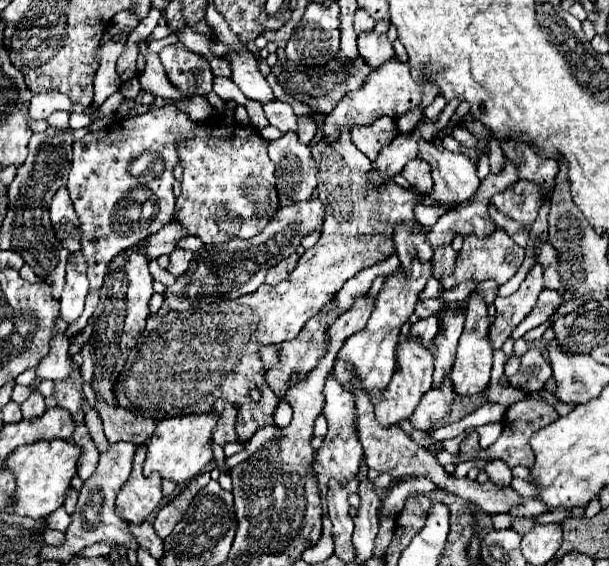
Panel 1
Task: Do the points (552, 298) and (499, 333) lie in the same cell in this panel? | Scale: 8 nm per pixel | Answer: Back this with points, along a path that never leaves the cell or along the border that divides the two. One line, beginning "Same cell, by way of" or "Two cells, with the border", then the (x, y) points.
Two cells, with the border (510, 336), (513, 330), (531, 313), (531, 310), (533, 310), (537, 303), (539, 294), (544, 289)

